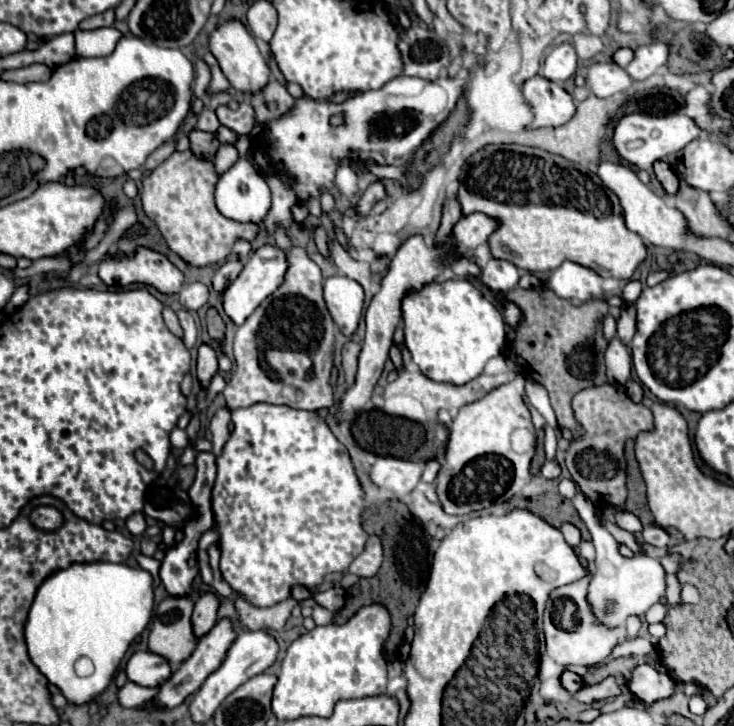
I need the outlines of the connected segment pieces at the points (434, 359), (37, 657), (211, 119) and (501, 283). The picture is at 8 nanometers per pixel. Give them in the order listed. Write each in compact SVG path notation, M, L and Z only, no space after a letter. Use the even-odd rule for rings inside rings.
M454 278L446 282L430 282L420 290L406 292L402 300L402 318L404 318L404 338L412 354L412 360L418 364L420 372L436 382L466 384L482 374L486 362L498 354L506 344L506 324L500 310L482 296L482 292L464 278Z
M94 562L94 564L72 564L66 570L58 570L50 576L40 588L34 598L34 604L28 614L26 622L26 644L32 662L36 668L62 690L62 694L72 704L84 704L96 698L106 690L116 672L120 660L124 658L126 650L130 648L132 640L142 634L148 626L154 608L154 588L152 576L142 568L130 568L126 564L112 564L112 562ZM80 656L88 656L94 662L94 674L80 678L74 674L74 664Z
M206 108L202 110L200 118L198 118L198 124L196 124L196 130L202 130L202 132L210 132L210 134L216 134L216 130L220 128L220 122L216 118L214 112L208 112Z
M492 258L486 264L486 268L482 268L480 278L494 292L510 292L520 280L518 268L514 264L510 264L508 260L496 260L496 258Z

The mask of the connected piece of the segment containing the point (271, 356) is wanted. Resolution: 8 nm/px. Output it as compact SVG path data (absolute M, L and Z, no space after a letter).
M292 248L288 252L288 262L290 266L284 284L274 294L270 294L236 332L234 338L236 370L224 388L226 406L220 408L210 422L214 456L222 454L222 448L230 438L228 426L230 426L230 412L234 408L246 408L256 402L266 402L266 404L284 404L296 410L320 410L334 404L334 396L332 396L334 390L330 386L330 372L334 366L334 322L322 298L324 278L320 268L306 256L304 248Z

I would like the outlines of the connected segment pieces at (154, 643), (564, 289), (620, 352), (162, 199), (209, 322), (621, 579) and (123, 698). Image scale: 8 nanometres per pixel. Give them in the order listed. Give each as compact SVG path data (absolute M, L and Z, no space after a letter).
M192 590L186 596L166 596L154 610L152 616L152 628L150 628L150 638L148 638L148 650L154 654L164 656L172 666L180 666L190 652L194 652L198 640L194 636L192 624L190 624L190 616L192 616L192 608L194 608L194 598L198 598L198 592Z
M562 262L556 270L552 270L550 276L546 278L546 286L556 296L578 302L604 296L602 278L590 268L578 266L574 262Z
M614 338L606 350L606 376L608 382L614 386L624 386L630 378L632 370L632 356L630 350L620 342L620 338Z
M190 150L174 152L156 170L142 180L142 210L156 222L168 248L184 262L204 268L226 260L232 254L236 240L252 242L260 234L258 224L242 224L222 216L214 204L214 188L218 182L214 162L194 156Z
M208 308L208 312L206 312L206 330L208 330L210 338L216 340L218 346L222 348L222 340L224 340L224 334L226 334L226 324L224 324L224 320L218 314L216 308Z
M576 494L574 496L574 508L578 510L580 518L588 526L592 534L592 544L596 546L596 574L592 578L590 590L600 590L600 594L610 594L612 600L612 614L608 612L606 618L602 618L608 626L618 626L626 622L628 614L644 616L648 608L656 602L660 602L666 596L666 570L660 564L660 560L650 558L646 554L634 556L634 558L624 558L618 552L618 542L612 538L612 534L596 520L594 516L594 504L586 500L586 496Z
M126 682L118 690L118 704L124 708L136 708L148 700L152 700L152 688L144 688L134 682Z

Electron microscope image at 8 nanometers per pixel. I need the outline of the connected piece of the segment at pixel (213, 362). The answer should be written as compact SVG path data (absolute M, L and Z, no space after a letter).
M202 344L200 350L198 350L198 380L200 380L200 386L202 390L208 388L212 376L218 372L218 358L216 358L216 352L208 346L208 344Z

